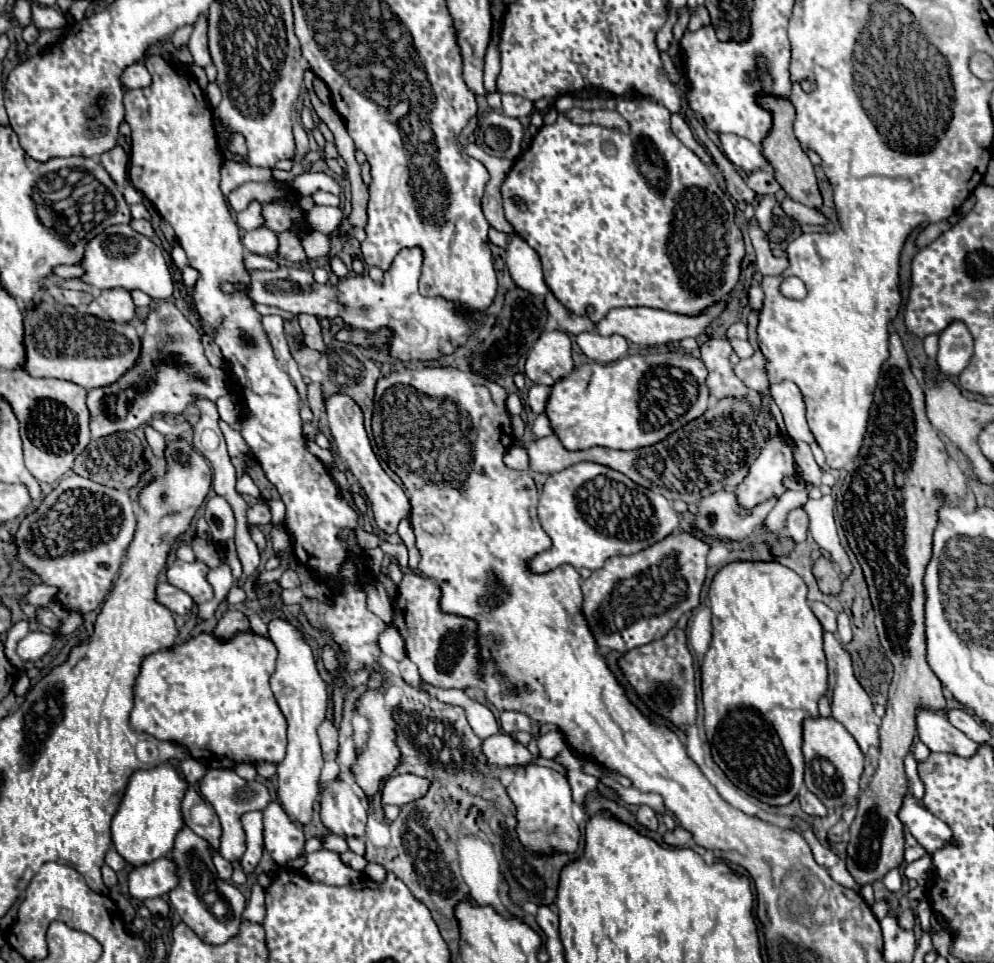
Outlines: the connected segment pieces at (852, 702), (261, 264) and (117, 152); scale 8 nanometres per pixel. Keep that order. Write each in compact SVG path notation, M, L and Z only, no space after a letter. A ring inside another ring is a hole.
M824 631L824 653L826 653L826 659L828 659L828 677L830 677L826 697L828 697L830 707L832 707L832 717L852 733L852 737L856 739L860 749L866 753L870 745L878 747L878 725L874 721L876 715L874 715L872 701L870 701L868 693L864 691L864 687L854 677L850 653L842 647L842 643L838 641L838 637L834 633Z
M246 253L246 267L248 269L276 269L278 263L274 259L268 259L268 257L262 257L262 255L250 255Z
M114 147L108 151L108 155L100 157L102 167L108 171L108 175L114 179L114 183L122 189L122 185L128 181L128 155L124 153L122 147Z

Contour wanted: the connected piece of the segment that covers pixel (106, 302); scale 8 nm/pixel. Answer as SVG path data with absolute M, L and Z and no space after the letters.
M112 289L102 291L90 305L88 313L94 317L100 317L104 321L116 321L116 323L128 323L134 317L134 303L128 291L124 289Z

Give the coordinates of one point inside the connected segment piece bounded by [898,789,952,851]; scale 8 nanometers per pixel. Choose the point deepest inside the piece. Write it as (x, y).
(927, 829)

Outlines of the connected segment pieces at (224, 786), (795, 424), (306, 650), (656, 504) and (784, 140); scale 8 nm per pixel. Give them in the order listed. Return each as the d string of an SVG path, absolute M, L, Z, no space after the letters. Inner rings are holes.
M210 769L200 781L200 793L206 801L212 803L212 807L220 817L220 825L222 825L220 855L228 861L240 859L244 855L244 831L240 827L240 815L246 811L262 811L270 803L268 787L258 779L246 781L238 777L236 771L230 771L230 769Z
M780 381L780 383L772 385L770 391L772 391L772 397L774 397L778 409L784 415L784 425L786 425L788 435L796 441L814 443L814 435L806 423L806 411L804 411L804 401L802 401L800 389L792 381Z
M282 619L270 621L268 631L272 643L278 649L276 673L272 675L270 685L284 717L288 719L288 751L284 761L278 763L278 799L284 811L294 819L294 823L302 827L312 821L314 803L318 801L320 795L318 779L320 779L324 759L322 759L316 729L324 721L328 693L326 693L326 683L318 675L312 649L302 639L302 633Z
M572 465L560 473L552 473L540 493L538 519L542 523L542 529L552 539L552 547L528 559L528 569L532 573L548 573L564 563L572 565L574 569L588 567L590 571L596 571L606 563L606 559L614 555L634 555L678 529L678 513L672 509L672 503L668 499L632 483L632 479L628 479L626 475L604 465Z
M780 99L780 103L772 103L772 113L774 113L774 125L772 125L772 135L768 135L768 139L764 139L762 143L762 151L766 155L766 159L770 161L778 183L782 185L782 189L786 191L786 195L806 207L820 207L822 205L822 196L818 188L818 182L808 155L802 151L800 141L794 137L792 131L792 123L794 123L794 107L790 101Z

